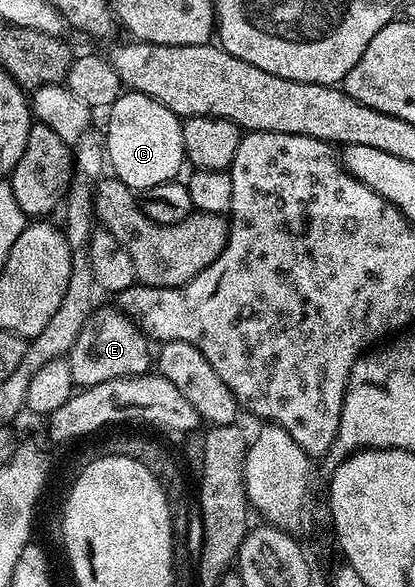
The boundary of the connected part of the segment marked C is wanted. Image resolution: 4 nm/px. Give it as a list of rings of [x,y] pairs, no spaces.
[[[124,92],[109,108],[111,114],[107,118],[107,134],[105,133],[105,158],[113,169],[114,177],[120,178],[130,190],[142,192],[145,188],[153,188],[153,184],[165,184],[176,181],[180,177],[179,169],[185,166],[183,153],[183,122],[165,104],[157,104],[144,94]]]

